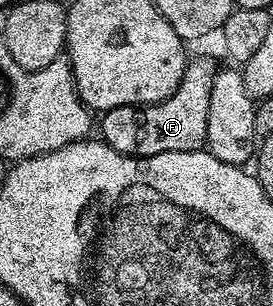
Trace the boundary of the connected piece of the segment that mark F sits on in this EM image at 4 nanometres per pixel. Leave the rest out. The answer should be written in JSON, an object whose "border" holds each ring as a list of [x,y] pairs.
{"border":[[[189,59],[184,65],[182,82],[170,98],[157,104],[137,107],[118,106],[103,113],[98,132],[104,143],[127,156],[153,156],[171,152],[198,152],[206,145],[206,118],[210,114],[210,88],[218,64],[212,60]]]}

